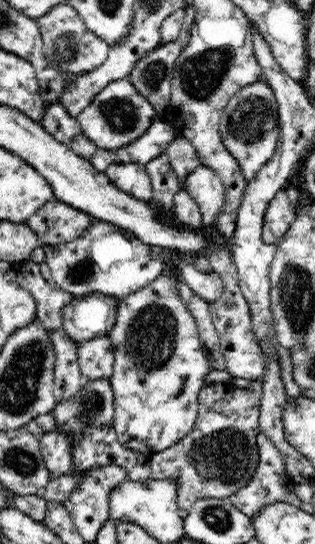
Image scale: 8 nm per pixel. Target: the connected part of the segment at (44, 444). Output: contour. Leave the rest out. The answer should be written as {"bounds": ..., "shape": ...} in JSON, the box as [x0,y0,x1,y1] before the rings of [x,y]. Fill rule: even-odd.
{"bounds":[38,429,72,478],"shape":[[[55,429],[38,437],[40,451],[52,478],[70,474],[72,463],[71,439],[65,433]]]}

